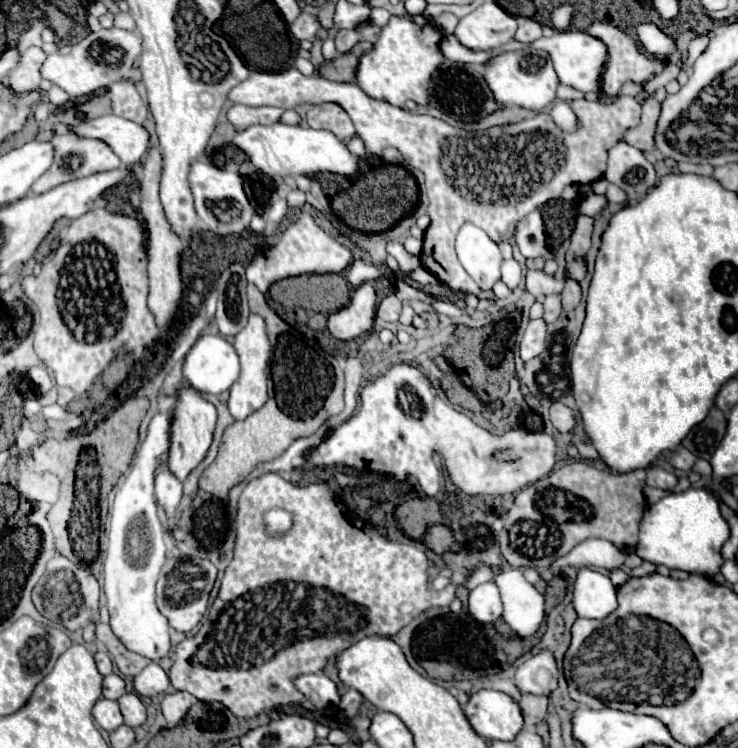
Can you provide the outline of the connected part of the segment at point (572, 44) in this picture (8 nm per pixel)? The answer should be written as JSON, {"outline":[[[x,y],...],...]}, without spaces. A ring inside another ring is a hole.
{"outline":[[[562,31],[562,33],[554,33],[552,37],[542,37],[538,39],[540,41],[540,49],[544,49],[552,63],[554,63],[554,69],[558,73],[558,79],[562,85],[568,85],[568,87],[574,87],[582,93],[588,93],[588,91],[598,91],[600,87],[600,75],[602,75],[602,69],[604,69],[604,63],[608,59],[608,53],[606,53],[606,45],[600,41],[600,39],[594,39],[592,35],[586,35],[582,31]]]}

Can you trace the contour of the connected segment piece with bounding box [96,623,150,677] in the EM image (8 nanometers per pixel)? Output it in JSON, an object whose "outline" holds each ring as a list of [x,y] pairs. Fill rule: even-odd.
{"outline":[[[96,623],[96,639],[104,643],[108,653],[112,655],[112,661],[116,663],[120,673],[126,677],[138,675],[150,663],[148,659],[142,659],[142,655],[126,651],[126,647],[122,647],[118,637],[110,631],[110,627],[106,623]]]}

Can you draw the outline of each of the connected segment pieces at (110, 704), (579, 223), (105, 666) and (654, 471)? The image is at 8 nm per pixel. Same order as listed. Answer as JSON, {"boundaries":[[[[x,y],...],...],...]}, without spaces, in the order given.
{"boundaries":[[[[98,699],[92,709],[92,717],[106,731],[114,731],[122,725],[120,707],[116,701],[110,701],[110,699]]],[[[580,215],[576,219],[576,229],[570,237],[570,247],[566,249],[566,265],[574,261],[578,255],[586,255],[590,249],[590,235],[592,235],[592,219]]],[[[98,651],[94,655],[94,661],[96,661],[96,667],[98,667],[100,675],[110,675],[112,673],[112,661],[110,661],[110,655],[106,651]]],[[[650,467],[646,469],[646,485],[658,487],[658,489],[672,489],[678,483],[678,477],[662,467]]]]}

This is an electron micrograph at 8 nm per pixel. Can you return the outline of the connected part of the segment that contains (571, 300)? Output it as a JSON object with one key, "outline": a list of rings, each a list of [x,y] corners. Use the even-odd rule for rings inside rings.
{"outline":[[[568,279],[566,285],[564,285],[564,289],[562,289],[562,293],[560,293],[560,297],[562,297],[562,307],[564,307],[564,311],[572,311],[572,309],[578,305],[580,297],[582,297],[580,285],[578,285],[574,279]]]}

